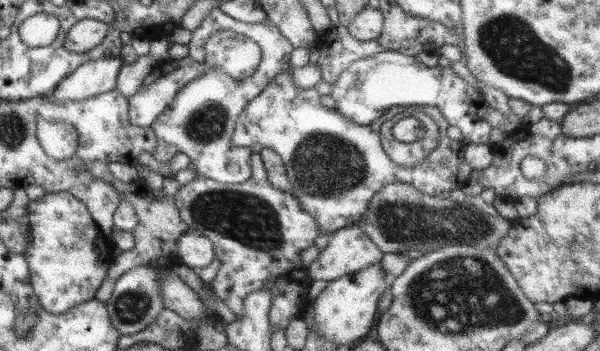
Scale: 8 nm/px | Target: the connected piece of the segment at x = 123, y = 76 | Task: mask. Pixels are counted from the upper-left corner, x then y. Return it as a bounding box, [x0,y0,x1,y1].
[115,54,158,99]

